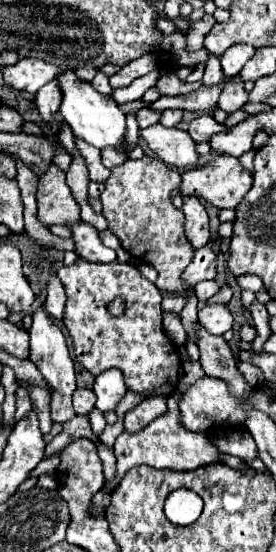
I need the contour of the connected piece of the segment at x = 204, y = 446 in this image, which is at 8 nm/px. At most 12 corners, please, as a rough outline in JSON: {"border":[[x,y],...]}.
{"border":[[181,392],[143,432],[115,442],[117,488],[139,464],[195,470],[223,462],[207,432],[179,424]]}

